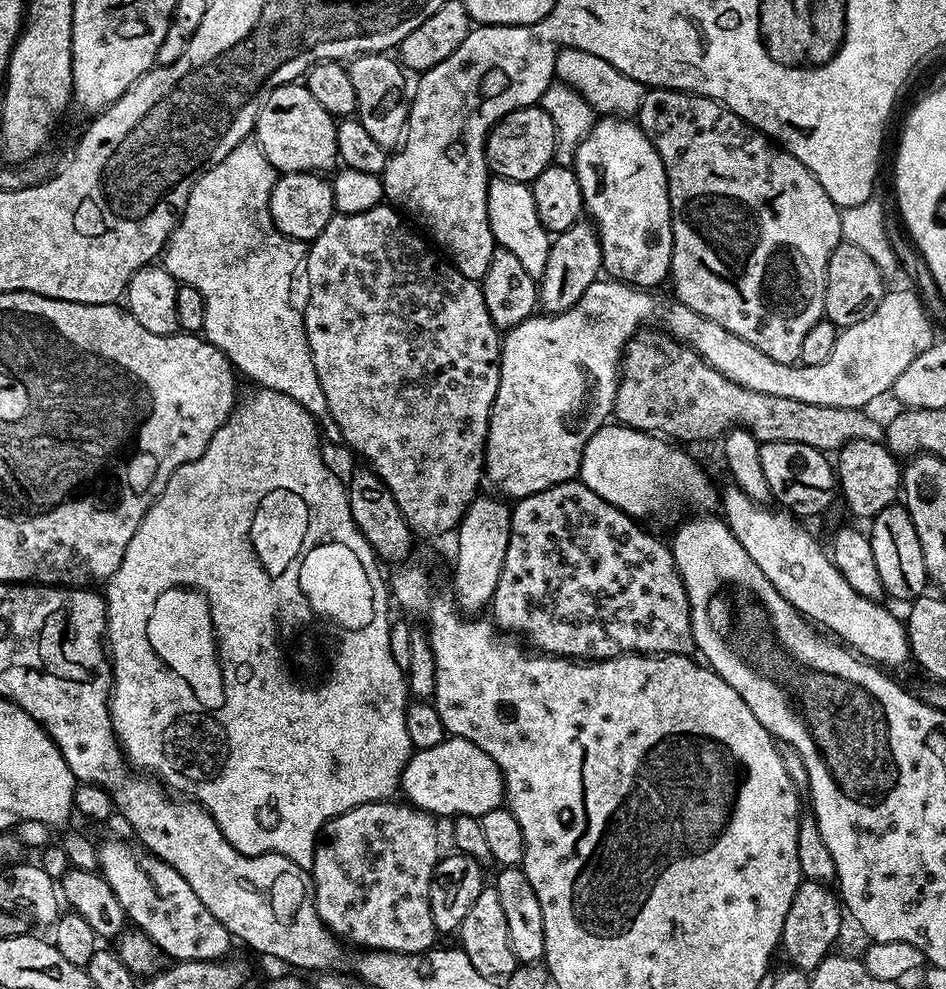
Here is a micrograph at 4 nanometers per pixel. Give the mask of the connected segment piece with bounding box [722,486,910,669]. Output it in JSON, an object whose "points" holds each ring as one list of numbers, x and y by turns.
{"points":[[729,486,725,492,723,489,722,508,723,504,722,516,734,538,742,542,746,554,754,558,758,570,762,570,762,574,774,582,778,594,793,604,801,616,815,622,821,629,829,628,824,630,877,666,892,669,899,664,909,663,910,649,905,621,901,617,899,620,890,609,883,608,883,603,862,598,862,594,858,594,858,590,854,590,854,586,842,578,825,545,823,548,800,525,803,523,797,517,772,506,755,504,742,489,735,486]]}

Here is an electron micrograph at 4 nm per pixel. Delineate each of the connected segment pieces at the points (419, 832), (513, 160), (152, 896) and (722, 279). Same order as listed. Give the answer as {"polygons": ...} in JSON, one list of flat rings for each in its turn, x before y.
{"polygons":[[[380,800,377,804,363,804,335,816,324,825,310,869,312,884,316,887,316,909,335,936,357,949,425,952,438,939,428,901,432,872,442,852,440,840,436,837,437,821,423,809,407,802,392,803,396,802]],[[538,106,519,108,506,114,493,124,488,132,488,141,484,147,484,157,488,171,492,176,501,176,507,180,517,180,528,184,542,174,556,155,556,131,550,114]],[[111,839,99,845,98,871,110,882,110,890,114,890,118,902,122,902,125,917,142,929,163,955,165,952,173,956,173,961,225,959,229,955,228,947,234,944,233,937,228,935,226,926,202,906,202,898,190,890,190,882,157,856,145,854,139,847,131,848,127,839]],[[652,88,645,91,644,101,638,113,641,130,650,138,650,142,658,150,662,158,662,166,668,179,668,197,672,211,672,270,670,284,676,287,675,299,681,304,690,306,699,316,718,322,730,334,738,334,738,338,746,338,750,346,758,346,762,354,770,354,774,362,794,364,800,360,802,342,806,334,810,334,810,326,814,326,824,316,824,291,826,282,826,266,830,262,830,254,842,243,840,234,841,209,837,208,830,194,818,182,818,178,794,154,785,152,781,145,768,139,752,124,747,124,738,114,734,114,709,96,695,92,678,92,674,88]]]}

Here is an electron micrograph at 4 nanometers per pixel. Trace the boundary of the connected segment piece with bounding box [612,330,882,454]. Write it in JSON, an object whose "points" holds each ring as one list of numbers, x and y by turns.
{"points":[[641,330,628,341,628,345,624,347,624,359,620,361,620,381,616,387,616,401,612,407,615,419,621,424,625,424,628,428,636,428,640,432,649,434,659,434,664,438,671,438,676,442,684,442,680,440,712,440,723,437,724,433,730,428,737,426,744,428,750,434,754,434,754,438,761,442,802,442,806,446,814,446,820,452,825,454,835,453,842,445,851,440,880,440,882,436,882,424,879,424,869,413,863,408,835,408,834,406,814,406,810,402,794,402,794,398,774,398,774,394,758,394,758,390,746,390,742,386,738,386,738,382,732,382,730,378,726,378,718,372,718,370,709,366,703,358,692,348,687,348,680,341,668,335,663,330,655,330,656,332,648,332,652,330]]}

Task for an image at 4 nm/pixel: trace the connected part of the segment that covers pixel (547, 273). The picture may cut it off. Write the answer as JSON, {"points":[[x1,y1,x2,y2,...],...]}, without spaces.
{"points":[[581,222,570,226,570,230,555,233,550,254,546,254,546,270,538,277,539,307,548,314,570,310,601,275,603,263,600,239,591,223]]}

